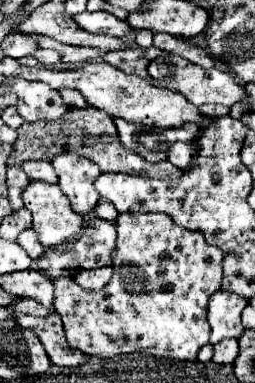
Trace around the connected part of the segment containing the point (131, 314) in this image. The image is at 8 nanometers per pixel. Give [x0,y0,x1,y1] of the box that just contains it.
[54,214,222,360]

